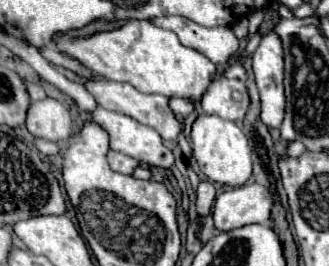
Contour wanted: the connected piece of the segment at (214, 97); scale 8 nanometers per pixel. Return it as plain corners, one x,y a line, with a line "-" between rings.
216,78
202,94
200,106
206,114
216,114
224,120
242,122
250,106
248,88
242,80

